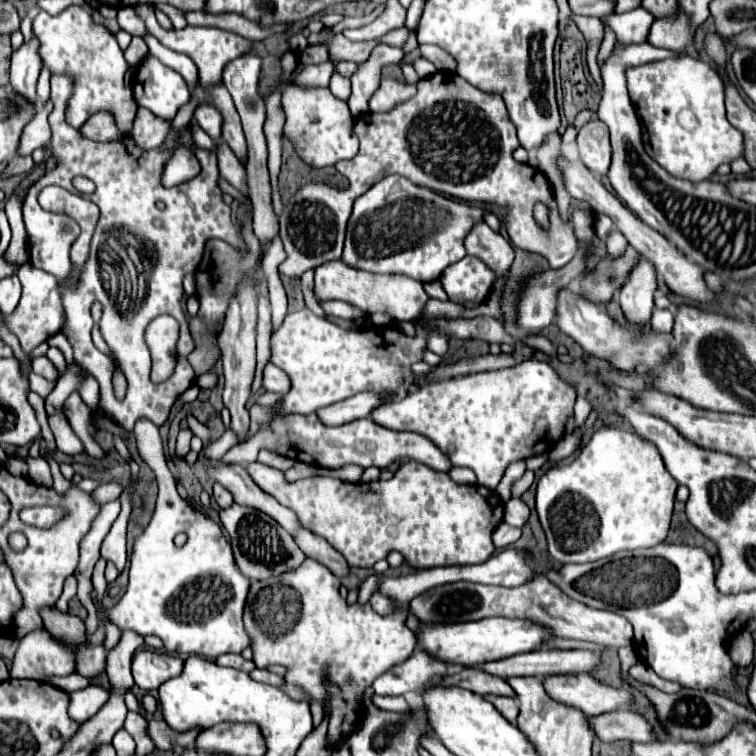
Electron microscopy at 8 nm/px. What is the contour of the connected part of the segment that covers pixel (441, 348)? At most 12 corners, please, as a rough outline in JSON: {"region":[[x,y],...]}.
{"region":[[442,335],[428,339],[428,349],[436,355],[448,351],[448,339]]}

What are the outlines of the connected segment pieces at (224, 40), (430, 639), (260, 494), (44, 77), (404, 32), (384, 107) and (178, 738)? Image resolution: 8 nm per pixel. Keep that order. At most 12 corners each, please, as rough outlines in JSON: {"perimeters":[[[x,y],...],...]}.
{"perimeters":[[[136,5],[148,31],[188,55],[200,87],[222,81],[222,69],[252,53],[252,41],[218,27],[166,31],[152,5]],[[530,619],[424,625],[420,649],[448,663],[536,651],[554,639]],[[242,465],[208,469],[238,505],[276,519],[290,535],[302,527],[292,509],[264,493]],[[44,67],[38,79],[38,97],[50,95],[50,71]],[[400,27],[376,39],[378,43],[406,45],[410,29]],[[382,73],[370,111],[388,111],[410,99],[418,83],[400,83]],[[150,720],[148,733],[160,753],[172,743],[192,745],[196,731],[174,733],[164,720]]]}

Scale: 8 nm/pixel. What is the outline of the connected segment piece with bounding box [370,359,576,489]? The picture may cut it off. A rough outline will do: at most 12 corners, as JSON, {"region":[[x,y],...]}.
{"region":[[548,363],[426,383],[376,407],[496,489],[576,401]]}

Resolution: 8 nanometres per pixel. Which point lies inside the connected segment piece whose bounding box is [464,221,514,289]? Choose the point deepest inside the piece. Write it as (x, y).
(489, 246)

